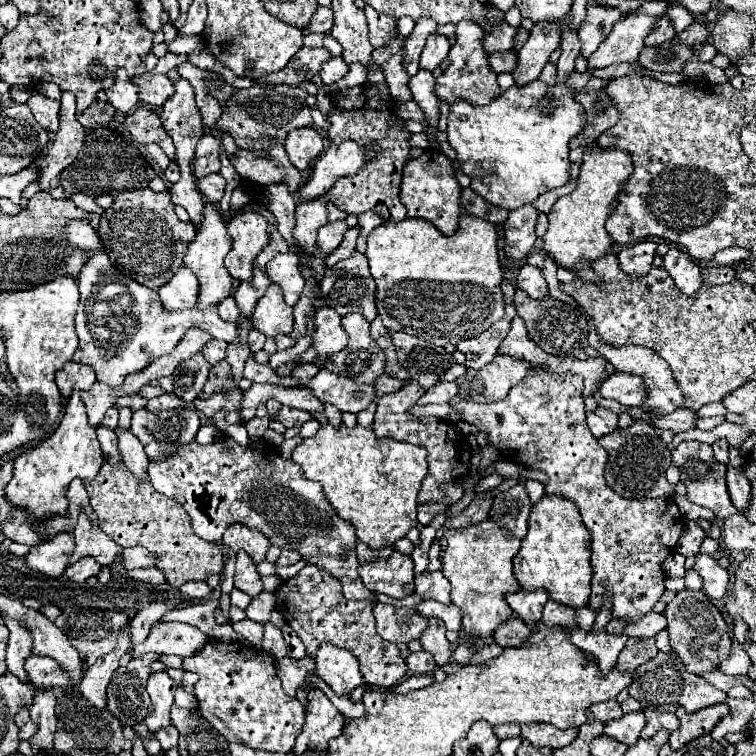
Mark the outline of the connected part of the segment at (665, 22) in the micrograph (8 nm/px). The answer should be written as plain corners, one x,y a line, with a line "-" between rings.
664,16
664,18
658,20
658,24
654,24
654,28
650,30
650,34
646,36
646,46
658,46
658,44
662,44
662,42
672,40
674,36
676,36
674,26
672,26
670,18

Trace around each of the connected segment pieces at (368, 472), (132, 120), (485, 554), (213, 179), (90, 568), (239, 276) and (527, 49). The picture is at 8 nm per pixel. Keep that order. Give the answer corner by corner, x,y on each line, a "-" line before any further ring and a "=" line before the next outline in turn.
322,426
316,436
302,440
292,452
292,462
300,464
304,476
308,480
316,480
322,484
326,500
334,508
334,512
350,522
356,528
358,540
366,542
374,550
382,550
386,546
392,546
398,538
404,538
410,528
418,524
416,520
416,496
420,490
422,480
428,474
428,462
426,462
426,448
414,446
410,442
398,442
392,438
376,438
372,428
334,428
334,426
=
138,108
132,114
124,116
122,126
124,126
124,132
132,138
132,142
152,144
152,140
154,140
154,144
158,144
166,152
166,156
170,160
174,160
174,144
172,144
170,136
166,136
156,112
=
484,520
470,528
446,530
440,546
442,572
452,584
452,604
462,610
462,632
476,638
490,638
500,624
514,616
506,594
520,590
512,574
512,558
520,548
520,540
506,540
506,536
498,532
498,524
=
208,174
204,178
196,180
196,186
200,190
200,194
210,202
210,204
218,204
222,194
224,194
224,178
220,174
=
82,558
64,570
64,578
70,582
76,582
76,584
82,584
86,578
98,576
100,570
102,570
102,566
94,558
=
252,210
236,214
228,224
232,250
226,256
226,268
234,280
252,280
254,260
268,244
268,220
=
534,24
528,42
518,52
518,64
512,70
518,88
524,88
528,82
540,76
548,56
558,48
558,44
560,32
556,24

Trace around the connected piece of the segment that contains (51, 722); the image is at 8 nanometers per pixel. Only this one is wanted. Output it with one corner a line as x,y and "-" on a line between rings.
36,688
36,696
30,710
30,718
38,724
38,734
30,738
30,746
34,752
48,750
52,744
54,728
56,728
56,716
54,716
54,706
56,706
56,694
52,688

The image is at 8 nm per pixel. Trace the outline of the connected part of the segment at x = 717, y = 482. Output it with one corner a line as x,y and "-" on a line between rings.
680,442
672,452
672,464
680,470
680,482
686,486
686,496
690,502
704,506
714,512
716,520
724,520
734,516
738,510
730,504
730,496
726,490
726,466
714,460
712,448
702,442

